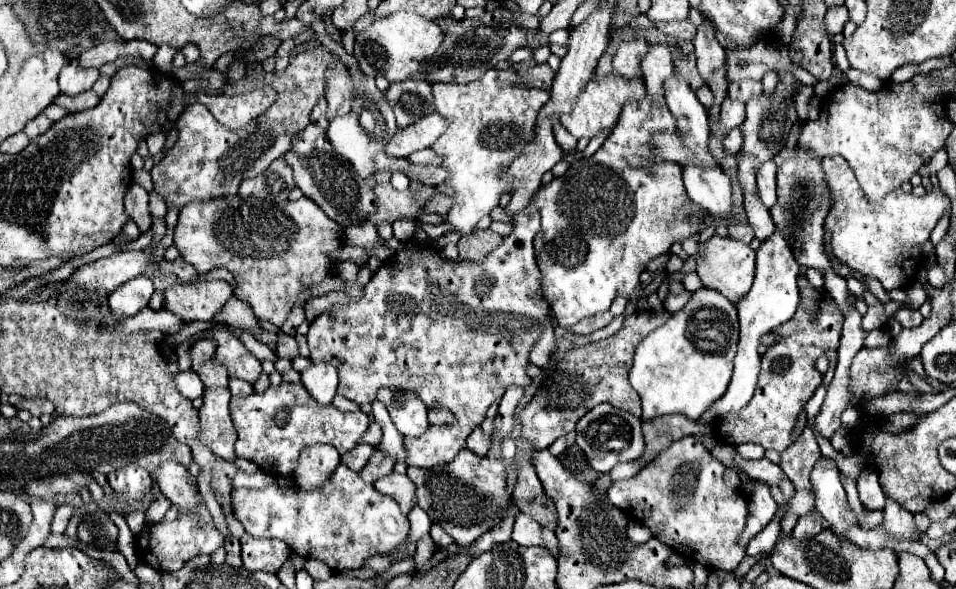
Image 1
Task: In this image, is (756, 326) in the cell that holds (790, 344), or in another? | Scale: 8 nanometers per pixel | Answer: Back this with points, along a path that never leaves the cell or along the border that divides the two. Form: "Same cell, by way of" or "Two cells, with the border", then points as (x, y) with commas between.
Two cells, with the border (773, 333), (775, 330), (779, 330), (781, 326), (784, 326), (784, 323), (790, 321), (796, 314), (801, 299), (800, 288), (797, 284), (799, 276)

